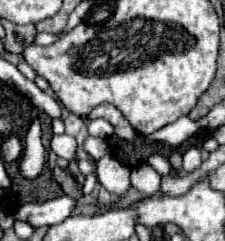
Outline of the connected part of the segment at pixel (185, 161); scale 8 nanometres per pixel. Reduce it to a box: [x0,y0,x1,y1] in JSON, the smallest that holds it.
[182,147,202,173]

